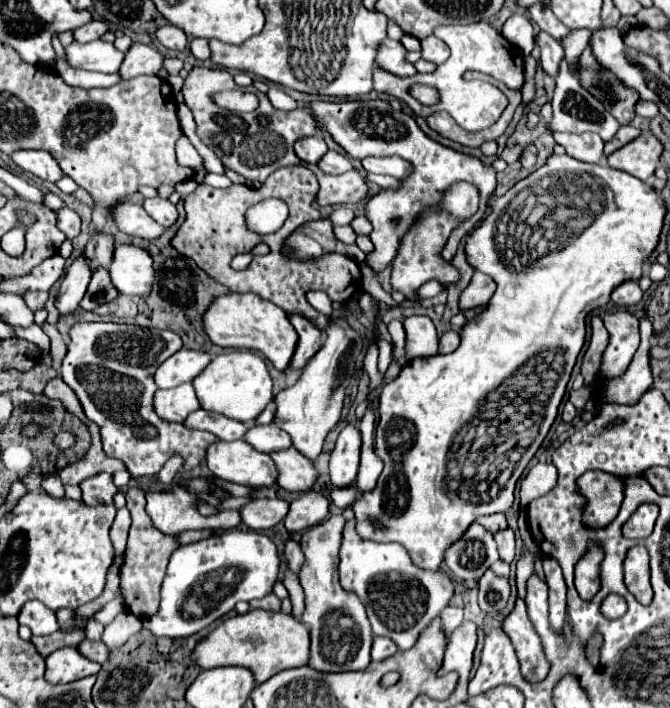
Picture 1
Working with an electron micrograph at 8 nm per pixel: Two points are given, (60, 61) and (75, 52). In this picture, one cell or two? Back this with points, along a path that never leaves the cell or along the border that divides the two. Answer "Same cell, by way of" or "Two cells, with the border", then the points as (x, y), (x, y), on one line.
Two cells, with the border (65, 49), (64, 57), (66, 57), (66, 61), (68, 61), (68, 65), (71, 68), (75, 67), (77, 70), (105, 74), (119, 73)

